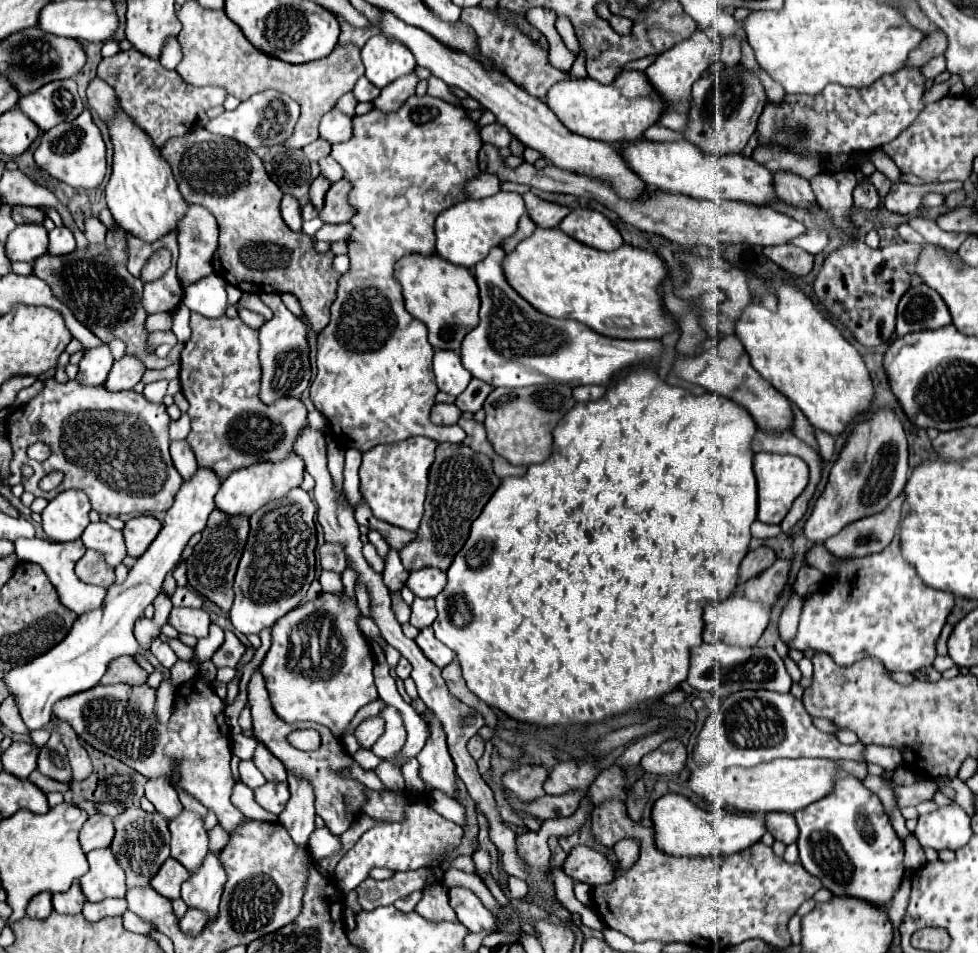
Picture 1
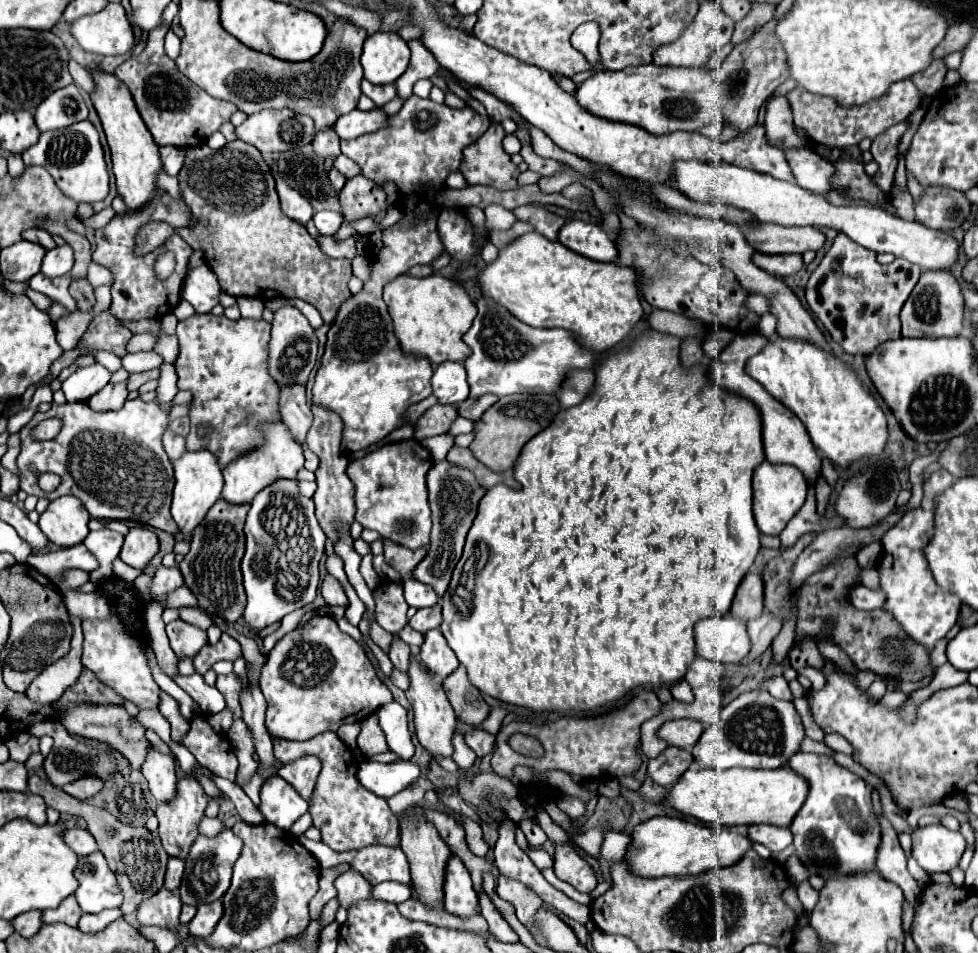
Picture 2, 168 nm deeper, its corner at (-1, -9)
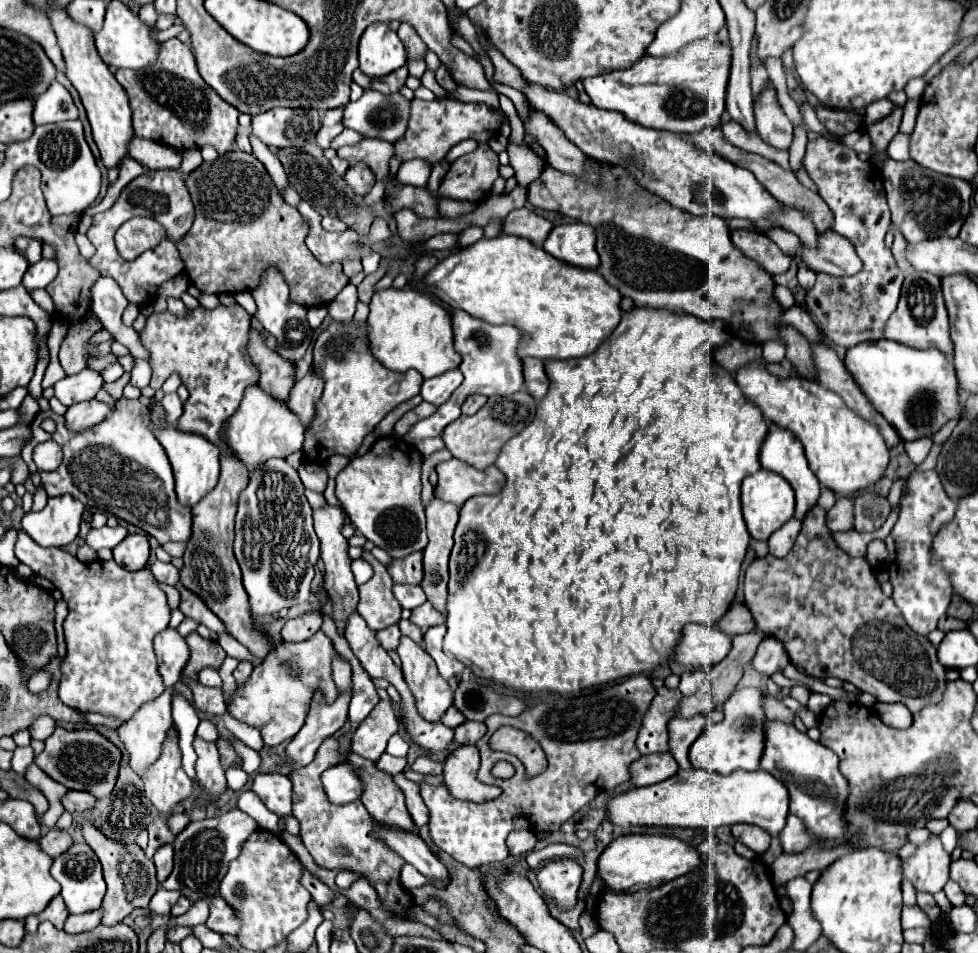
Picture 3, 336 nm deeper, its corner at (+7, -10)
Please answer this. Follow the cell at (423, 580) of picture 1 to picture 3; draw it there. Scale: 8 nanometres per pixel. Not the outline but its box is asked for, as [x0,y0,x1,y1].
[392,584,426,610]

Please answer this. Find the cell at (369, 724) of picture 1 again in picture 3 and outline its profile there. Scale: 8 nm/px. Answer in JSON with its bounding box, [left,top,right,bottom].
[352,700,398,762]

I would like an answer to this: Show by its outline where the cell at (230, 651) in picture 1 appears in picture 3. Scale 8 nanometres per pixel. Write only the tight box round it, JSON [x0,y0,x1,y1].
[182,632,226,680]

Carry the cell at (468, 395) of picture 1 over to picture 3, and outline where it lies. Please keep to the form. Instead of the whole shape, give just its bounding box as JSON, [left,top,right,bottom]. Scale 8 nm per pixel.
[462,394,486,414]

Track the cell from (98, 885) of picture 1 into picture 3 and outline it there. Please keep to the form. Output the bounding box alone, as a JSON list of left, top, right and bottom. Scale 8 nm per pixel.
[52,842,106,914]

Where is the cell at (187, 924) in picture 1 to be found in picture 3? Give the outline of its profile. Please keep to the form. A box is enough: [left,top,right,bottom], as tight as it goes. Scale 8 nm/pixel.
[206,898,240,936]

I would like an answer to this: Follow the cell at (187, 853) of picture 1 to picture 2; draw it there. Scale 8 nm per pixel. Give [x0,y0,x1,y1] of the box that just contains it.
[156,777,208,859]

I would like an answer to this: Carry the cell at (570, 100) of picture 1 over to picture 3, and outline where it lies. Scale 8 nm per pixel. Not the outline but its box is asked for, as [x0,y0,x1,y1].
[582,34,730,134]

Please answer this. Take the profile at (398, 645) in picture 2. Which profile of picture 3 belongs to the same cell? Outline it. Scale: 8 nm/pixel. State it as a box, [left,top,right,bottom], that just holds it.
[376,624,400,650]

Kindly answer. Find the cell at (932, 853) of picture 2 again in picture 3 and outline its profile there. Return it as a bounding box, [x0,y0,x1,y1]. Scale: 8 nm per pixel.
[904,836,950,894]

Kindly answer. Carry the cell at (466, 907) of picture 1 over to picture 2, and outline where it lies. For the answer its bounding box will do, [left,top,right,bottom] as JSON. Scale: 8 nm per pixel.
[444,857,478,917]

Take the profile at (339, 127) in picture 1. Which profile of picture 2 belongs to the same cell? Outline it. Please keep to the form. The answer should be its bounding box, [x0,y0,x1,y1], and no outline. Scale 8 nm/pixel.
[332,109,388,141]

